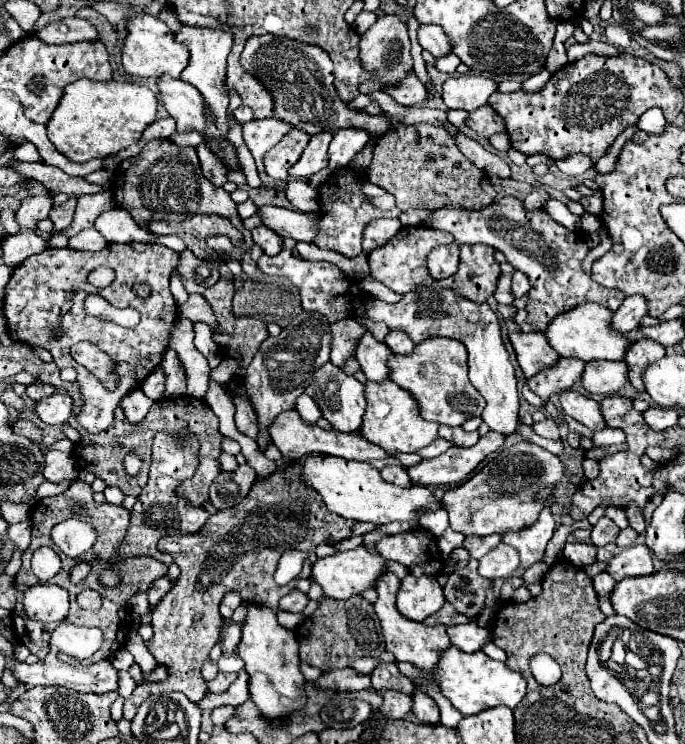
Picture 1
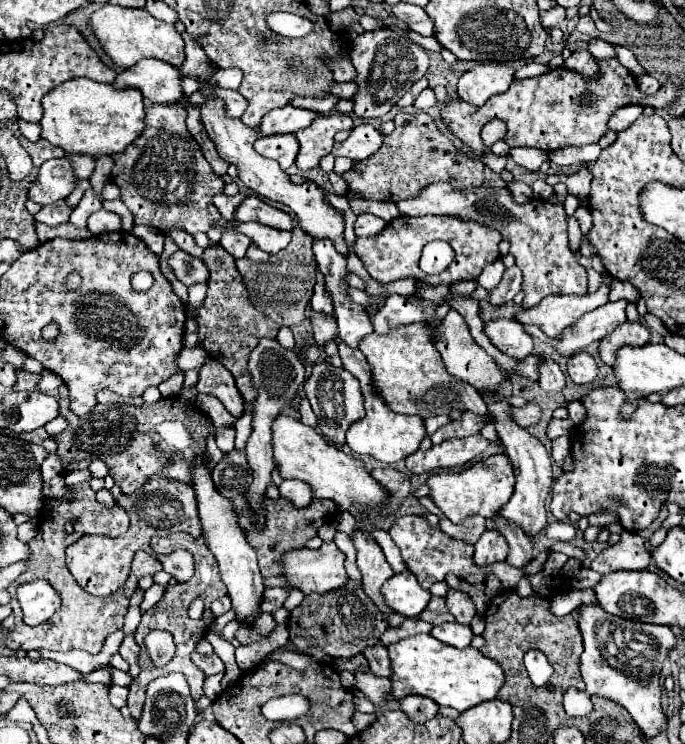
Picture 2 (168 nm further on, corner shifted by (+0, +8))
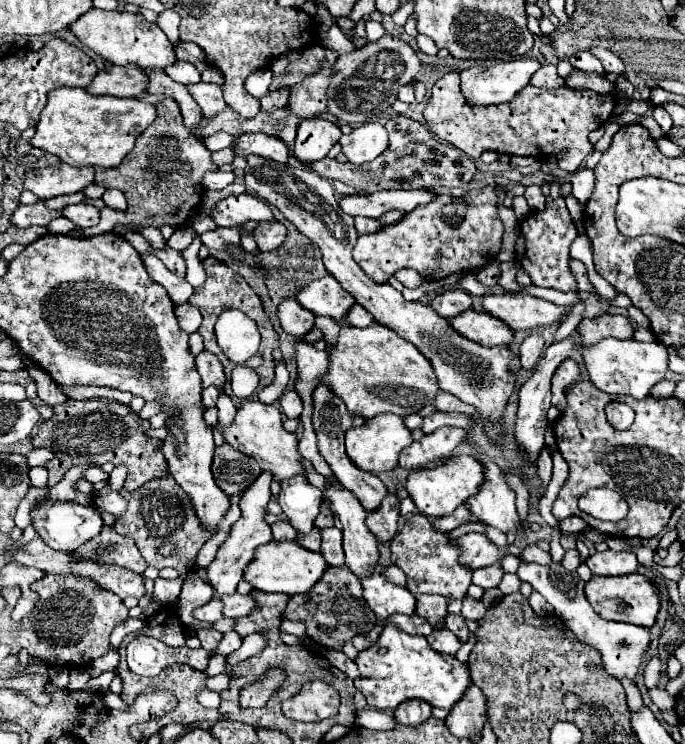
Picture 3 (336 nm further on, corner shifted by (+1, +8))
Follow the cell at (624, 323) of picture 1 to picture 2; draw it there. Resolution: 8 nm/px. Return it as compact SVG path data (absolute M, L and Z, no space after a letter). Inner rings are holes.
M627 299L607 301L589 315L583 315L571 329L563 333L563 339L549 343L557 347L561 355L573 355L577 349L583 349L593 341L601 341L605 335L617 329L619 323L625 323L627 321L625 309L627 309Z

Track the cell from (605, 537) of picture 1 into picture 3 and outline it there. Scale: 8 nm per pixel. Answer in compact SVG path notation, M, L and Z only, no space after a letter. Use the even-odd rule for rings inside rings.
M576 549L567 551L564 555L562 566L567 571L576 571L579 565L580 560L578 551Z

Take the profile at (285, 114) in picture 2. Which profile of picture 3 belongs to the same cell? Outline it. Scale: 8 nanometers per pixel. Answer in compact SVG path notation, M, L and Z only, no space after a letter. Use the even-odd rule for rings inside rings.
M324 61L320 65L320 71L306 77L304 81L296 83L292 89L290 89L290 101L288 101L288 107L292 113L296 113L300 119L312 119L316 117L318 113L324 113L326 111L326 103L328 103L328 97L326 97L326 87L328 87L328 79L330 79L330 63Z

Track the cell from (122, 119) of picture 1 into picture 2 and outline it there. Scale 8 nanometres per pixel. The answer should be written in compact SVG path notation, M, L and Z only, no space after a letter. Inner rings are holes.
M85 77L71 79L49 91L43 99L41 137L67 153L111 155L121 153L129 143L141 135L145 123L143 95L135 87L115 89L111 83L93 83Z

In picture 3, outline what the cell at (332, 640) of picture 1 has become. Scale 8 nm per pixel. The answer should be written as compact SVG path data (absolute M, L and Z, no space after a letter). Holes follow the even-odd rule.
M346 565L328 567L328 571L324 571L324 575L320 577L320 583L316 583L316 587L312 587L312 591L308 591L308 595L294 595L286 605L286 619L304 621L306 635L314 643L318 643L322 647L338 649L338 651L354 635L368 633L378 621L376 615L372 613L372 609L368 607L368 603L364 603L360 579L356 575L352 575L352 571L348 571Z

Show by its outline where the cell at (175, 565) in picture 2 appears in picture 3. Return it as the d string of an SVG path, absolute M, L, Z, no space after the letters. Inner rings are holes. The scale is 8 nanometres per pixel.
M164 475L160 479L144 483L136 491L120 489L120 495L128 501L128 509L120 519L116 519L114 531L130 537L136 543L146 565L152 565L156 569L172 567L180 573L180 577L186 577L186 573L194 567L196 553L210 539L210 535L204 531L204 527L200 527L200 519L194 513L192 501L184 493L184 489L170 475ZM168 543L172 543L176 551L170 557L162 557L158 549Z

